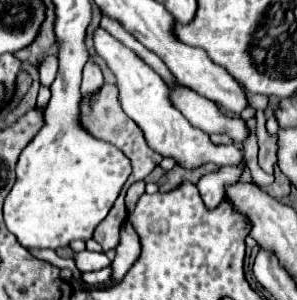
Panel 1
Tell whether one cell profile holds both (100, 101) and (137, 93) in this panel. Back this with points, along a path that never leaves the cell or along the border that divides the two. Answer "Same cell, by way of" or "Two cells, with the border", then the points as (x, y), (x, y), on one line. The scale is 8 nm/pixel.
Two cells, with the border (116, 86), (118, 88), (118, 101), (123, 112), (139, 126), (140, 131), (143, 131), (147, 144), (164, 157)

